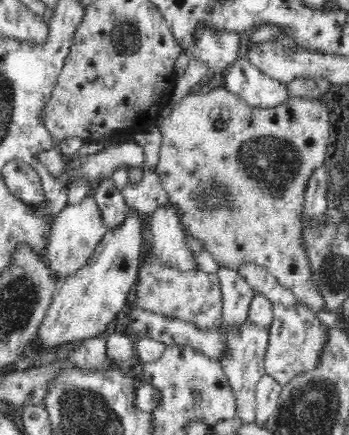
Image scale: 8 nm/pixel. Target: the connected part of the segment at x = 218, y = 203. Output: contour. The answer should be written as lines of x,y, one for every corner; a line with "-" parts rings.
224,85
208,91
201,95
196,90
177,100
158,126
161,146
159,163
154,170
160,175
170,200
178,206
182,233
188,238
192,236
208,249
216,263
236,269
243,262
266,266
278,283
290,288
300,302
313,311
327,310
328,301
315,283
307,251
304,206
308,202
308,183
326,160
330,144
330,111
322,99
294,98
281,106
252,107
246,98

